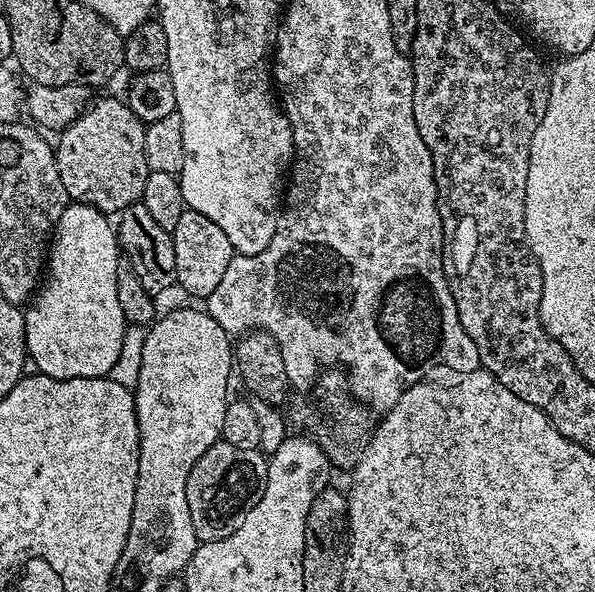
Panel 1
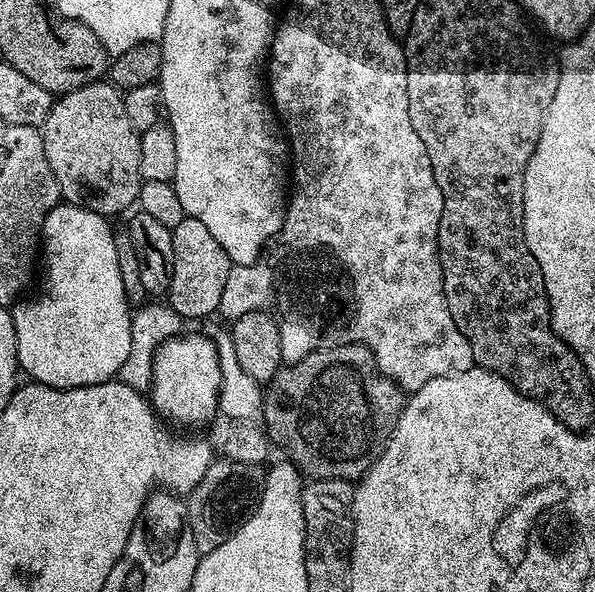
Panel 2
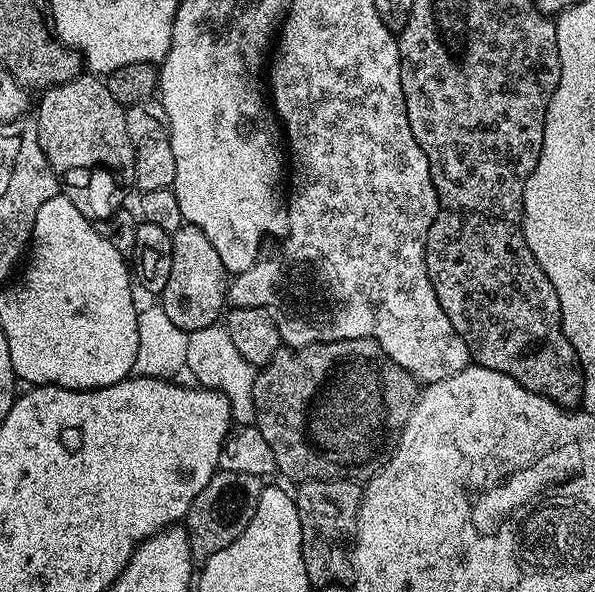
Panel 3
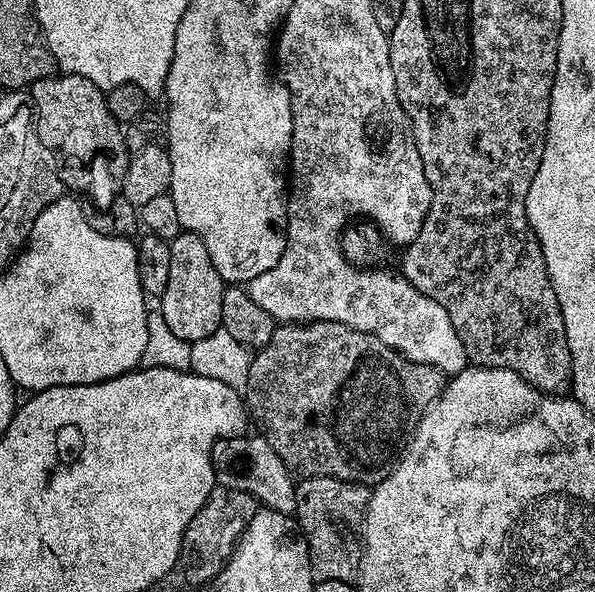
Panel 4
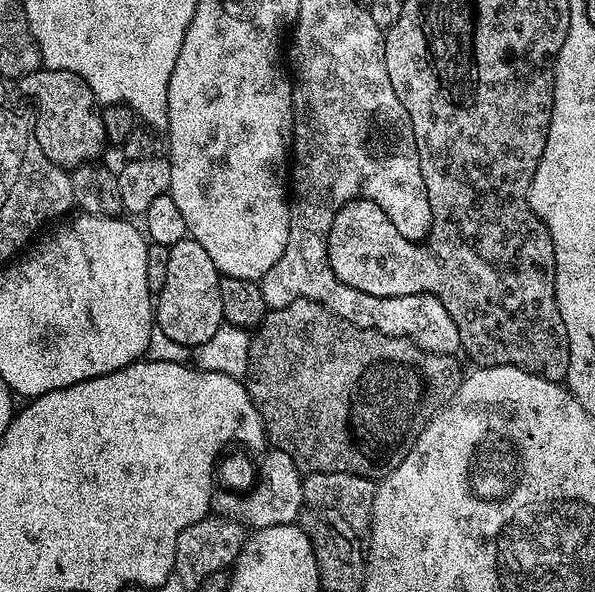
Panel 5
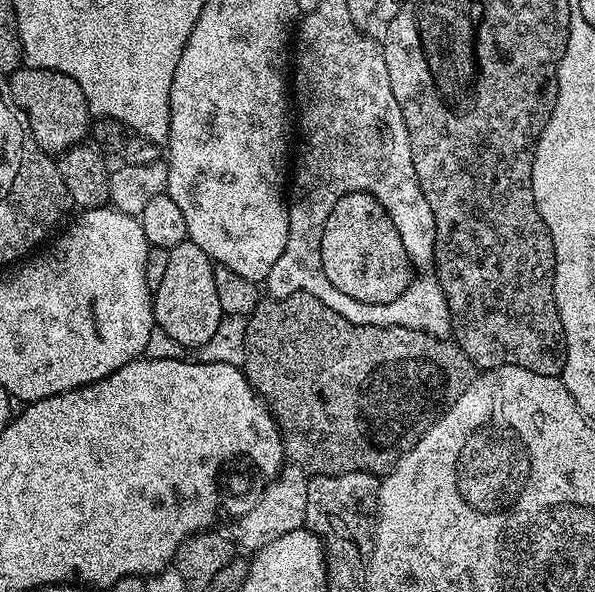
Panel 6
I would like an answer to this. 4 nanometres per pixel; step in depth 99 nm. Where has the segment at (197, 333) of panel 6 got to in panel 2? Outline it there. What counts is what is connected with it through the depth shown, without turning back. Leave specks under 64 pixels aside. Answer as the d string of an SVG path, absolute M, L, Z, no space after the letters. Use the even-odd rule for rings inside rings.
M185 216L178 226L172 228L174 242L174 270L172 281L166 293L166 300L173 311L185 321L200 320L203 316L215 313L222 302L222 289L226 287L226 278L234 267L226 250L218 246L214 234L202 226L202 222L193 216Z

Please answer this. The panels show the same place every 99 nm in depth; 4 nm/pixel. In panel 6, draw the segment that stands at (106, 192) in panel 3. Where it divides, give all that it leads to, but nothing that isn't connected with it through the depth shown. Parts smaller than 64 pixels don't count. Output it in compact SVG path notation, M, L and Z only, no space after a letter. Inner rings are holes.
M21 66L7 77L6 91L26 117L36 145L49 154L63 154L81 143L90 132L90 113L86 94L74 78L49 68Z

